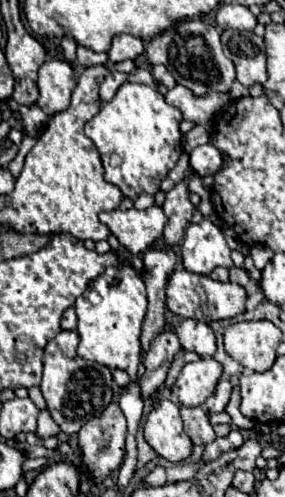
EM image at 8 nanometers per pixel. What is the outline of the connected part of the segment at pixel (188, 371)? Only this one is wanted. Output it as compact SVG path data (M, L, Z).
M201 359L195 363L187 363L179 373L171 393L185 407L203 405L205 399L215 391L221 373L223 369L215 359Z

